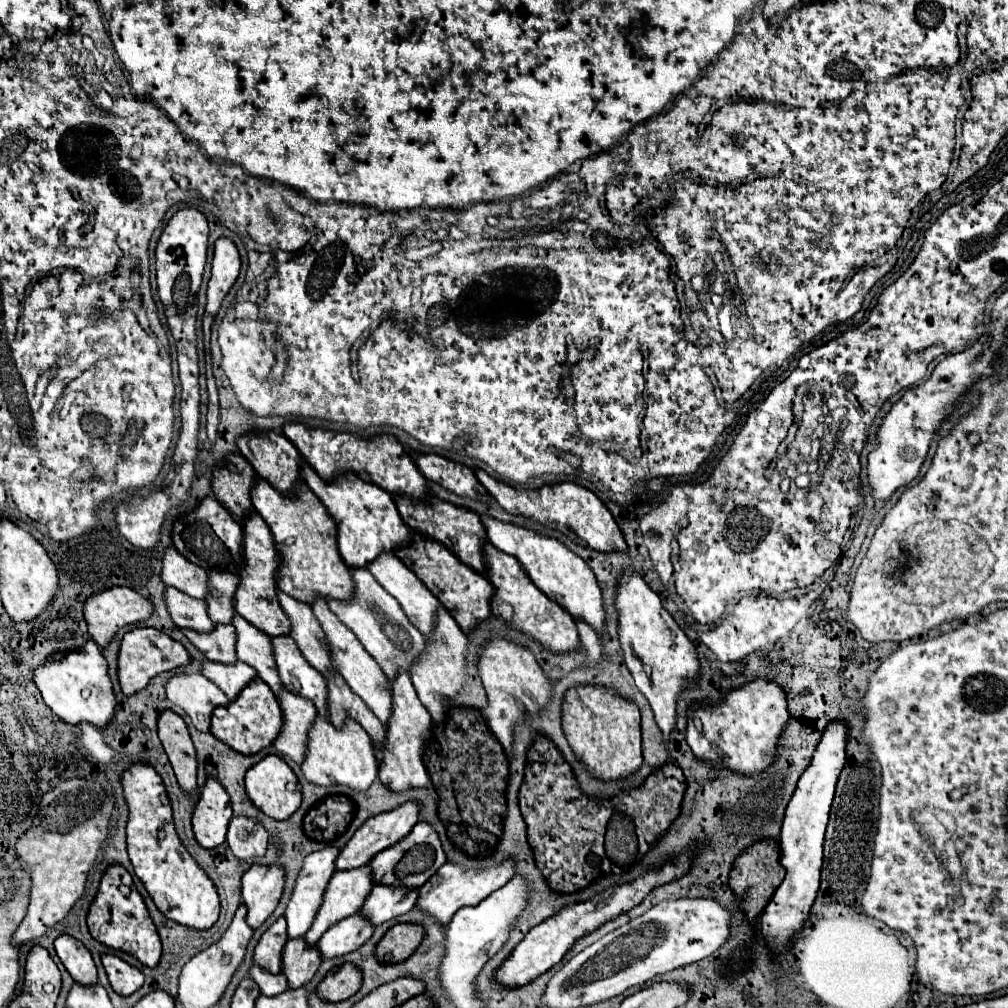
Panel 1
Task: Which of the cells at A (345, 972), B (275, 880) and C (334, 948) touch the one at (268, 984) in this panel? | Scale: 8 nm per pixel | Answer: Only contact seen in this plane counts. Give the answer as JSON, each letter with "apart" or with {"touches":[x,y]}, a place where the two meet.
{"A":"apart","B":"apart","C":"apart"}

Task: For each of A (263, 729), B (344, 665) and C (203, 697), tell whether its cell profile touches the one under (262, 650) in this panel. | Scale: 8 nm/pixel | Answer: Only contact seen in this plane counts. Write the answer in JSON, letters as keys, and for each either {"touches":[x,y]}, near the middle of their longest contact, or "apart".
{"A":{"touches":[268,686]},"B":"apart","C":"apart"}

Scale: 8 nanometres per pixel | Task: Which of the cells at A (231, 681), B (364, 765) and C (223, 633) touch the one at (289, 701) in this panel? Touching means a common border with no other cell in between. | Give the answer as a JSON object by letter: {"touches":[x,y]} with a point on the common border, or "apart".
{"A":"apart","B":{"touches":[307,740]},"C":"apart"}

